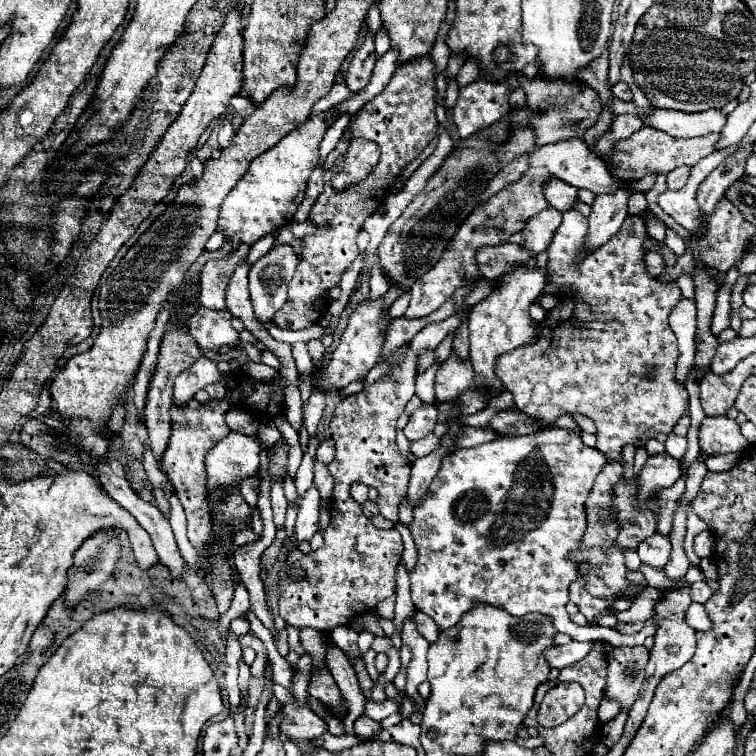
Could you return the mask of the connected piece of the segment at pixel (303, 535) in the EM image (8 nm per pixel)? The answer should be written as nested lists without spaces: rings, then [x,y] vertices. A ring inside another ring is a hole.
[[[317,488],[307,490],[301,506],[299,506],[299,514],[297,514],[297,522],[295,522],[295,534],[293,534],[293,546],[299,546],[301,542],[309,542],[313,538],[313,534],[317,532],[317,522],[319,522],[319,508],[321,508],[321,496],[317,492]]]

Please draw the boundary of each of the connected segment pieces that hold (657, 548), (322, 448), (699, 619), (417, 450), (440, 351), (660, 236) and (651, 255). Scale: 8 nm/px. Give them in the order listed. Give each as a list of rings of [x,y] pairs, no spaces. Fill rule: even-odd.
[[[655,534],[649,540],[643,540],[637,548],[637,554],[643,564],[663,570],[665,564],[671,560],[671,542],[667,536]]]
[[[325,438],[325,440],[319,444],[319,460],[321,460],[323,464],[329,464],[329,462],[333,460],[333,456],[335,456],[335,444],[333,444],[331,438]]]
[[[693,602],[693,604],[689,606],[689,626],[695,628],[695,630],[711,630],[711,628],[713,628],[713,622],[711,622],[711,618],[707,616],[703,604]]]
[[[427,434],[425,438],[411,442],[411,452],[415,458],[423,458],[423,456],[431,454],[437,446],[439,446],[439,438],[435,434]]]
[[[450,334],[445,336],[445,340],[437,346],[437,350],[435,350],[435,356],[439,358],[439,364],[445,360],[445,356],[449,356],[449,352],[453,350],[453,339],[454,337]]]
[[[649,218],[645,220],[647,226],[647,233],[649,237],[657,240],[664,241],[666,236],[666,226],[664,222],[658,218]]]
[[[653,250],[645,254],[645,264],[647,264],[647,272],[651,276],[659,276],[663,272],[663,258]]]

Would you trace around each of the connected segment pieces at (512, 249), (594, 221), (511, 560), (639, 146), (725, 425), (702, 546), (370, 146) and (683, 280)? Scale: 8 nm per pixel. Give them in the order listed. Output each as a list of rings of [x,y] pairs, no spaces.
[[[511,242],[495,244],[495,246],[481,246],[475,254],[475,260],[477,260],[477,268],[481,276],[487,280],[499,278],[501,272],[507,272],[513,264],[519,264],[519,262],[533,264],[533,268],[537,266],[535,254],[521,252],[521,248]]]
[[[619,186],[611,194],[595,196],[589,216],[589,236],[587,236],[589,250],[601,246],[605,240],[609,240],[609,236],[613,236],[621,228],[627,216],[627,200],[629,192],[623,186]]]
[[[557,426],[539,430],[529,436],[497,438],[493,442],[459,448],[451,452],[437,476],[433,478],[419,504],[413,508],[413,522],[409,530],[417,546],[417,564],[411,572],[411,596],[419,612],[429,614],[439,630],[447,630],[457,624],[463,612],[475,602],[489,602],[509,610],[513,616],[529,612],[541,612],[553,618],[559,632],[569,634],[573,640],[609,640],[613,646],[643,644],[647,636],[653,636],[653,620],[645,622],[645,628],[635,636],[621,636],[613,628],[577,626],[569,620],[565,604],[569,602],[569,584],[577,576],[577,566],[571,564],[569,552],[579,544],[585,532],[585,500],[593,488],[595,476],[609,464],[609,458],[585,446],[571,430]]]
[[[643,126],[637,134],[629,140],[621,140],[617,144],[617,152],[613,154],[613,164],[617,164],[617,174],[621,178],[645,178],[647,174],[667,174],[679,166],[695,166],[701,158],[715,152],[715,144],[719,142],[721,134],[707,134],[701,138],[673,138],[661,130]]]
[[[717,416],[703,420],[699,432],[699,444],[701,448],[715,448],[715,454],[729,454],[737,452],[739,448],[745,448],[749,442],[741,434],[739,424],[735,420]]]
[[[705,530],[705,532],[701,532],[701,534],[695,538],[695,554],[697,554],[699,558],[713,556],[713,548],[715,548],[715,536],[713,536],[713,532]]]
[[[353,138],[349,150],[343,154],[343,168],[337,174],[339,188],[345,188],[345,184],[359,182],[367,172],[375,168],[377,160],[379,160],[377,142],[365,138]]]
[[[683,272],[683,274],[677,278],[677,286],[681,288],[681,292],[683,292],[685,298],[693,298],[693,280],[691,280],[689,274]]]

